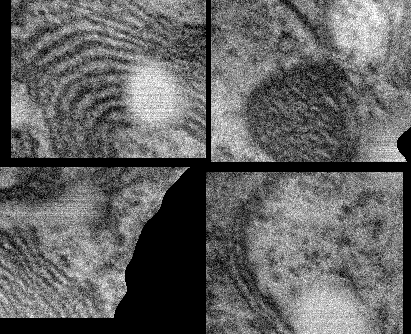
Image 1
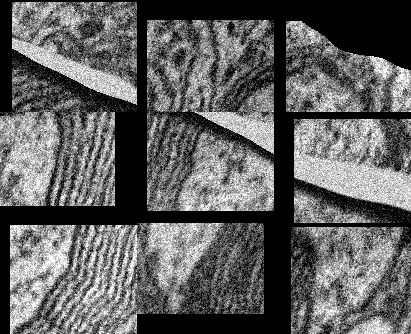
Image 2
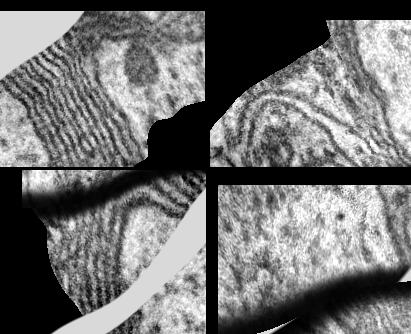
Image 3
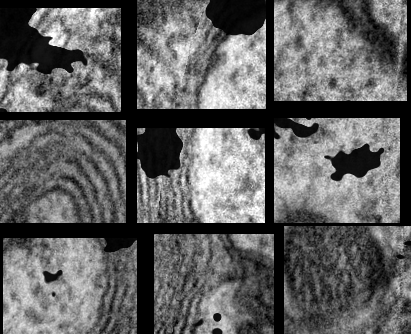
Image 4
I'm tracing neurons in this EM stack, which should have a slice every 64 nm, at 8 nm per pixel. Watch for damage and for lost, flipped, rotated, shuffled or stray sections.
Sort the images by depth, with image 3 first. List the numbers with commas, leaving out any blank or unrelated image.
3, 2, 4, 1

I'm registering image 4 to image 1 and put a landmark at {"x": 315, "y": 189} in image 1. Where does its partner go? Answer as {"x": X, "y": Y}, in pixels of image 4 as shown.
{"x": 338, "y": 47}

